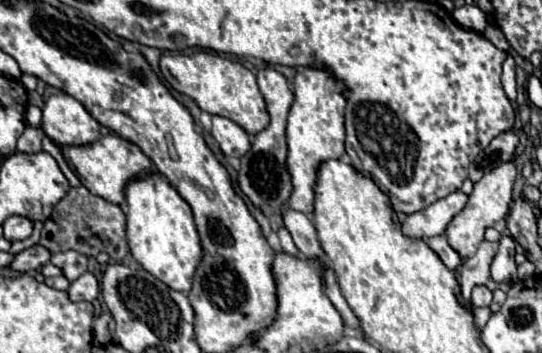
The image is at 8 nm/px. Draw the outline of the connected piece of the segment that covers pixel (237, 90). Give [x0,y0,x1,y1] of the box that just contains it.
[159,51,269,135]

